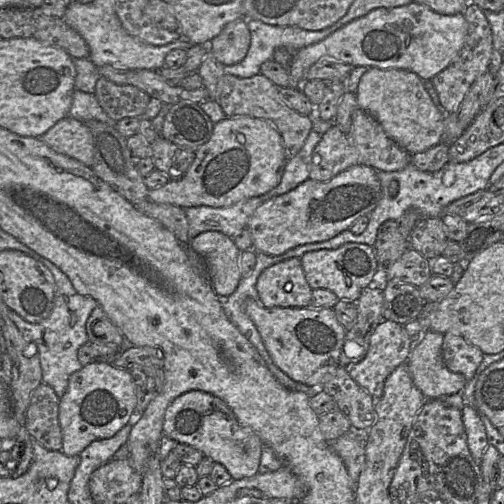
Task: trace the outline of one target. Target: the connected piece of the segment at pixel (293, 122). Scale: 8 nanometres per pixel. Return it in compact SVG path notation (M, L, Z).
M224 74L218 82L215 100L227 117L249 116L272 124L281 136L286 160L293 158L301 150L313 128L313 118L290 108L285 103L280 88L262 74L250 78Z

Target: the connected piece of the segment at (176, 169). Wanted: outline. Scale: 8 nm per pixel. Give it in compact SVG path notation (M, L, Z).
M158 137L150 148L155 169L169 180L181 179L195 158L195 152L162 137Z

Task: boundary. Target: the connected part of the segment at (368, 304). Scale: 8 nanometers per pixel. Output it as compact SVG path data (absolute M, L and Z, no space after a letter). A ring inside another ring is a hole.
M373 284L361 292L357 300L357 320L346 332L340 355L340 366L351 367L365 358L369 349L370 337L384 320L383 290L384 284Z

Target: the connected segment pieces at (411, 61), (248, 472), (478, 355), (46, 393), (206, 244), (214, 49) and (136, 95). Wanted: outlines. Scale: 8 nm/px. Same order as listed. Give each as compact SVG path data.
M411 2L394 8L377 8L336 30L322 41L299 49L289 66L289 75L295 87L301 87L305 73L321 59L337 60L352 67L365 66L379 69L404 69L417 74L422 80L432 79L444 70L461 51L468 34L468 23L463 13L442 15L429 7Z
M191 390L174 399L165 413L163 434L222 464L234 480L252 477L259 472L264 448L262 440L251 428L242 426L231 408L212 394Z
M445 333L442 357L451 372L462 374L469 381L474 377L484 353L462 336Z
M41 383L32 393L25 412L25 428L39 444L51 451L62 450L59 401L53 388Z
M206 231L192 238L189 246L204 259L215 293L220 298L230 296L242 279L241 251L233 238L218 231Z
M237 19L228 23L209 43L209 50L223 65L235 65L242 61L250 46L247 20Z
M100 76L94 95L105 113L113 120L141 118L149 103L150 96L132 85L118 85Z

